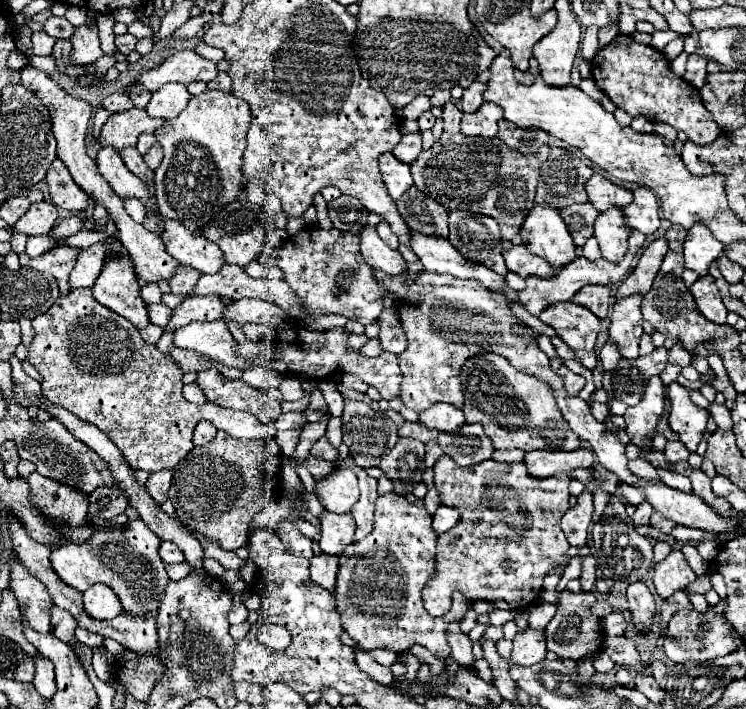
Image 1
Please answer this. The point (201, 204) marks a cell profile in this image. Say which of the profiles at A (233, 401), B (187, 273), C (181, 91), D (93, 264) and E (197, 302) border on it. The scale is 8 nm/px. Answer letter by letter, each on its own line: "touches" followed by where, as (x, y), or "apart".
A: apart
B: apart
C: touches (180, 111)
D: apart
E: apart

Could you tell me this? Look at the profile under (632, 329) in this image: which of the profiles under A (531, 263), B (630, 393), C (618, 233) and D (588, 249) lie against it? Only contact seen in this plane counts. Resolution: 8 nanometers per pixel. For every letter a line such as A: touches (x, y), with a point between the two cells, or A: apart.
A: apart
B: touches (630, 358)
C: apart
D: apart

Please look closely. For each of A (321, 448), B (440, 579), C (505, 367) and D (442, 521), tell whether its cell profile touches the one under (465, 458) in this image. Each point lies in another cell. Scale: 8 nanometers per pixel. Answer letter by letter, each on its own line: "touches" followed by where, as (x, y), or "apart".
A: apart
B: touches (468, 465)
C: touches (485, 432)
D: apart

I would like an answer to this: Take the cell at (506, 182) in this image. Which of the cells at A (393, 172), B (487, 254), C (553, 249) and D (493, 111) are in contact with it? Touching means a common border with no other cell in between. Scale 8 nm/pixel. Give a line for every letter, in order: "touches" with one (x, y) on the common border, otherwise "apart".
A: touches (411, 175)
B: touches (485, 215)
C: touches (525, 218)
D: touches (472, 135)

